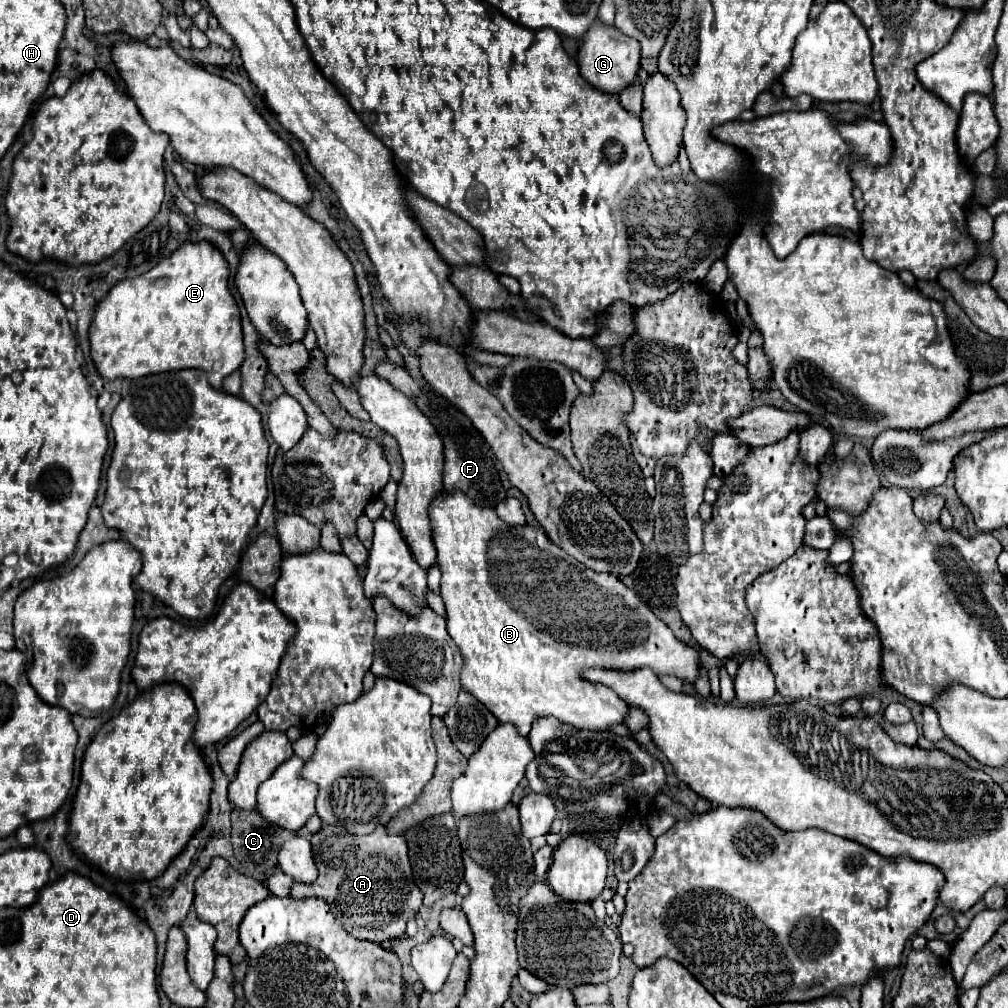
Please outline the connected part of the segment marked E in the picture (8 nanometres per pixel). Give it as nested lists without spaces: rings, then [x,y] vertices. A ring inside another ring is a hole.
[[[199,242],[183,244],[183,248],[175,250],[175,256],[169,256],[151,272],[115,284],[115,288],[107,292],[101,304],[97,304],[95,318],[89,328],[91,358],[97,372],[105,380],[117,380],[143,378],[167,370],[199,368],[207,372],[207,380],[213,388],[221,388],[223,378],[235,372],[243,362],[243,332],[239,308],[227,288],[227,278],[229,266],[223,256],[219,256],[219,252],[215,252],[209,242]]]

